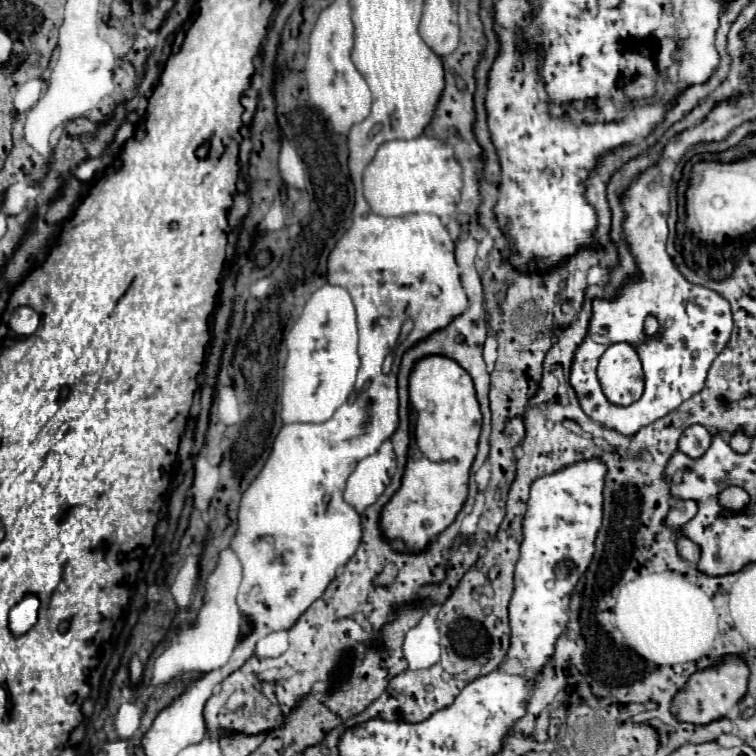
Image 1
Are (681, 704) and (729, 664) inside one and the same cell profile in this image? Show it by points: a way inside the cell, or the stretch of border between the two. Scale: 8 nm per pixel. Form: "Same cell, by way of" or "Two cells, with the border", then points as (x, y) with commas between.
Same cell, by way of (711, 689)

